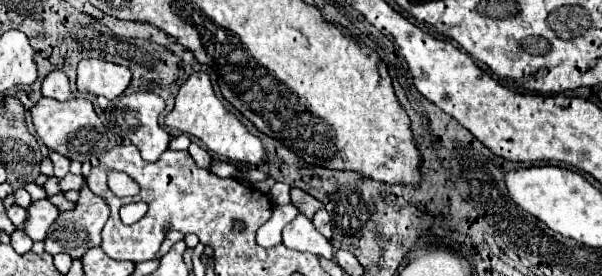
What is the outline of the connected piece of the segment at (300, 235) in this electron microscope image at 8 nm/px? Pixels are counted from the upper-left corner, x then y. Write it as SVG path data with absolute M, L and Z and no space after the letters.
M298 214L282 232L282 244L290 250L298 250L298 252L310 252L314 256L332 260L334 258L334 250L332 244L312 226L312 222Z

